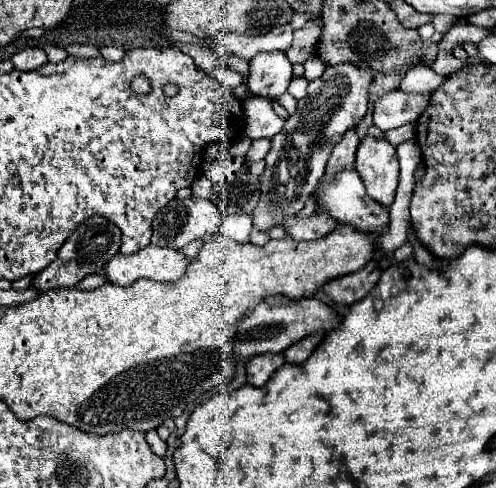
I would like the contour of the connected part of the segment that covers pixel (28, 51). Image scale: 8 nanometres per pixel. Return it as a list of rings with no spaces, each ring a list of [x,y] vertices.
[[[25,47],[23,51],[15,53],[11,57],[15,69],[19,71],[31,71],[31,69],[37,69],[41,67],[43,63],[47,63],[47,55],[43,49],[37,49],[37,47]]]

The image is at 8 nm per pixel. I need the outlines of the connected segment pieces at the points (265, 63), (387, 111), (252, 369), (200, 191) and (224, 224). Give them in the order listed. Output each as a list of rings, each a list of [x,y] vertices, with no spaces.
[[[283,51],[257,53],[249,61],[249,91],[265,99],[277,99],[289,87],[289,81],[293,77],[291,67],[293,65]]]
[[[393,89],[385,95],[381,95],[375,101],[375,111],[373,111],[373,123],[381,131],[389,131],[393,127],[401,127],[405,123],[413,123],[419,119],[423,109],[429,103],[429,93],[425,95],[411,95],[399,89]]]
[[[263,353],[263,355],[255,355],[249,359],[247,363],[247,383],[255,385],[255,387],[263,387],[267,383],[267,379],[273,375],[275,369],[279,369],[285,363],[281,353]]]
[[[198,175],[191,184],[192,194],[201,198],[209,198],[211,196],[213,183],[207,177]]]
[[[244,213],[223,215],[221,225],[219,225],[219,231],[223,235],[227,235],[239,243],[250,242],[251,229],[252,217]]]

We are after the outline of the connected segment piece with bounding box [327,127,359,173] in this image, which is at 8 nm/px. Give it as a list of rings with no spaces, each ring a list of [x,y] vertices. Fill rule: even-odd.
[[[353,127],[343,135],[341,143],[333,149],[333,153],[329,157],[329,163],[327,163],[327,173],[339,171],[339,167],[353,167],[357,145],[359,145],[359,135]]]

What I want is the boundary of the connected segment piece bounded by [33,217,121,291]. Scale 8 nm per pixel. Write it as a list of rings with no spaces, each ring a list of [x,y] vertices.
[[[91,217],[59,249],[59,255],[57,255],[59,259],[55,259],[43,271],[39,271],[39,275],[33,279],[33,285],[41,291],[75,287],[85,275],[99,273],[103,269],[103,263],[107,263],[107,259],[111,259],[113,255],[119,253],[119,247],[121,247],[119,227],[115,223],[111,223],[109,219],[105,219],[105,217]]]

